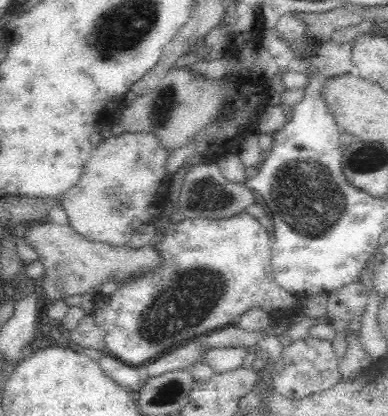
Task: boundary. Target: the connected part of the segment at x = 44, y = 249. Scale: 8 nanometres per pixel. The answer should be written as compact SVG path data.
M50 221L28 226L28 244L38 252L46 273L43 283L44 304L52 300L64 300L71 295L86 292L97 293L100 286L109 281L126 284L161 273L166 266L166 256L160 244L146 243L130 247L130 243L109 243L100 239L89 239L77 233L69 224L65 226Z

